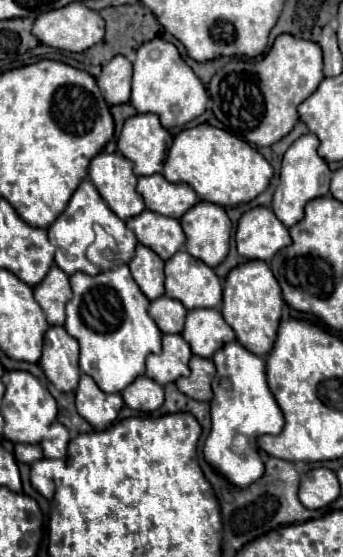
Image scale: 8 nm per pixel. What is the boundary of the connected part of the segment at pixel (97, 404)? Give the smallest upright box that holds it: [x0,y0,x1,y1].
[76,374,124,430]

